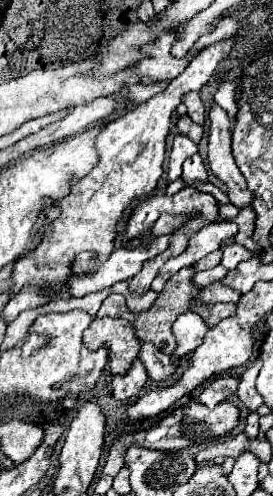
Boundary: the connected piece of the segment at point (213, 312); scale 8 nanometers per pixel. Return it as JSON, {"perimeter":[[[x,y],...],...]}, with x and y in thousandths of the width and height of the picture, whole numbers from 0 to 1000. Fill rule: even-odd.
{"perimeter":[[[788,613],[788,617],[744,617],[744,621],[707,621],[707,629],[722,629],[722,633],[736,633],[751,645],[758,645],[758,653],[766,653],[766,661],[780,661],[795,649],[810,649],[817,641],[832,641],[832,637],[846,637],[846,633],[861,633],[861,613]]]}

